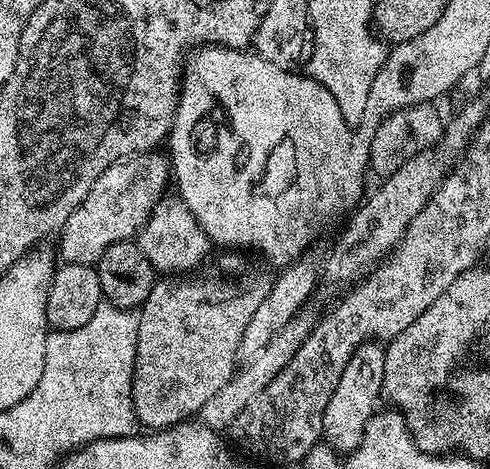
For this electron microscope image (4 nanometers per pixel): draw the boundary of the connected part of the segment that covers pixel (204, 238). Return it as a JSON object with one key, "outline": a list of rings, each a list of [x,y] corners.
{"outline":[[[178,196],[159,199],[149,220],[139,231],[137,241],[141,252],[149,256],[149,264],[153,264],[155,271],[163,276],[187,276],[198,271],[208,261],[207,253],[213,250],[213,243],[201,228],[197,216],[189,212],[187,203]]]}

